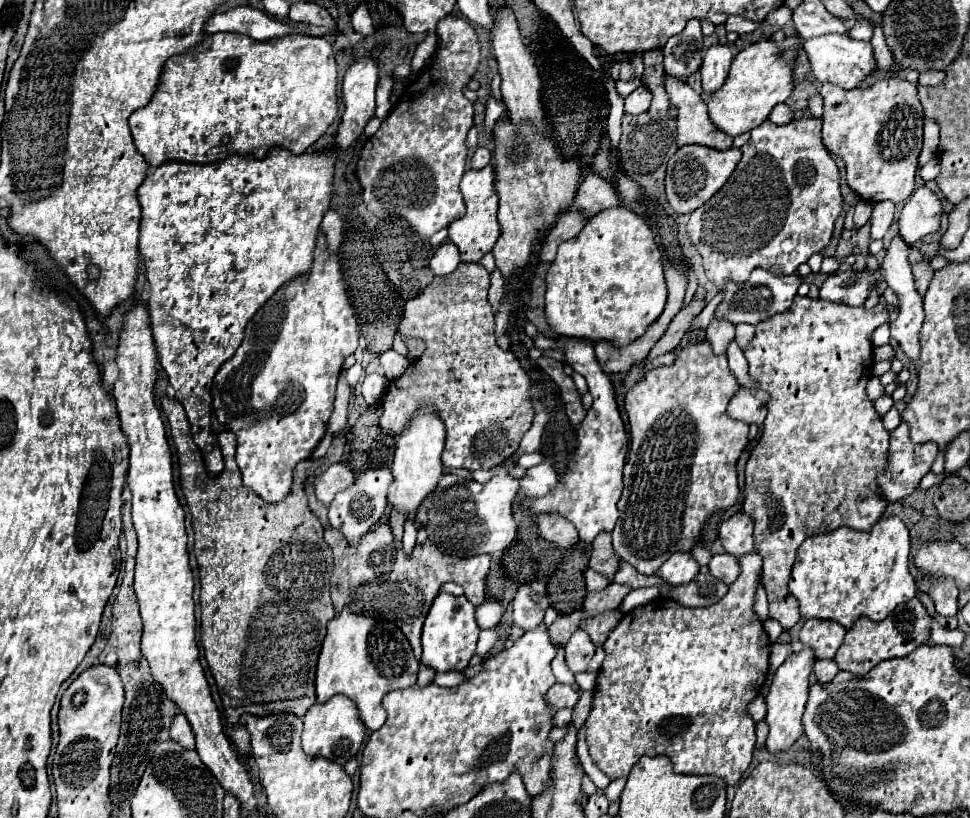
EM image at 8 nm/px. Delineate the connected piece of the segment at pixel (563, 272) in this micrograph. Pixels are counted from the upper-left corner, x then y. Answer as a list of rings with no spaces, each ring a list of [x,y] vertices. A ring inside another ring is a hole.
[[[616,206],[598,212],[576,238],[570,238],[558,246],[558,254],[550,264],[546,290],[544,316],[548,326],[562,336],[610,340],[618,346],[630,344],[660,316],[666,304],[666,282],[662,272],[660,250],[654,242],[650,226],[636,212],[626,206]]]

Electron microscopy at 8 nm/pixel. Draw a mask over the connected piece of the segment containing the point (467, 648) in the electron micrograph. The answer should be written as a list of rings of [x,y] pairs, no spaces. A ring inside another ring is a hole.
[[[440,592],[428,610],[422,628],[422,664],[434,668],[436,672],[462,672],[476,650],[476,640],[480,626],[476,622],[476,608],[464,596],[452,596]]]

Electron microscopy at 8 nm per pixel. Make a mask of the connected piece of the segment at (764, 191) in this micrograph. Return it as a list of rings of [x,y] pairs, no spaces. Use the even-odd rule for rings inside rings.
[[[802,118],[802,124],[786,124],[786,126],[776,126],[770,120],[764,120],[758,128],[750,130],[750,140],[742,146],[742,160],[738,162],[738,168],[734,170],[734,176],[730,176],[730,180],[720,188],[718,196],[714,196],[714,200],[706,202],[702,208],[694,210],[690,214],[688,220],[688,234],[692,244],[698,248],[700,256],[702,256],[702,264],[704,264],[704,272],[706,278],[716,286],[722,288],[722,282],[728,278],[732,282],[744,282],[754,268],[764,268],[774,272],[776,276],[784,276],[784,274],[792,274],[796,272],[796,268],[800,264],[804,264],[814,252],[822,252],[832,238],[832,230],[834,230],[834,222],[836,218],[842,214],[844,210],[844,200],[840,196],[840,174],[838,174],[838,166],[836,162],[830,158],[828,150],[822,144],[822,136],[820,136],[820,128],[822,128],[822,120],[818,118]]]

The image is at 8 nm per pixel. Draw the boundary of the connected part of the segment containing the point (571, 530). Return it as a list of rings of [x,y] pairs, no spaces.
[[[542,512],[542,514],[534,514],[534,516],[536,516],[536,524],[538,524],[542,538],[546,538],[566,550],[578,542],[578,532],[576,532],[574,524],[566,518],[562,518],[560,514]]]

